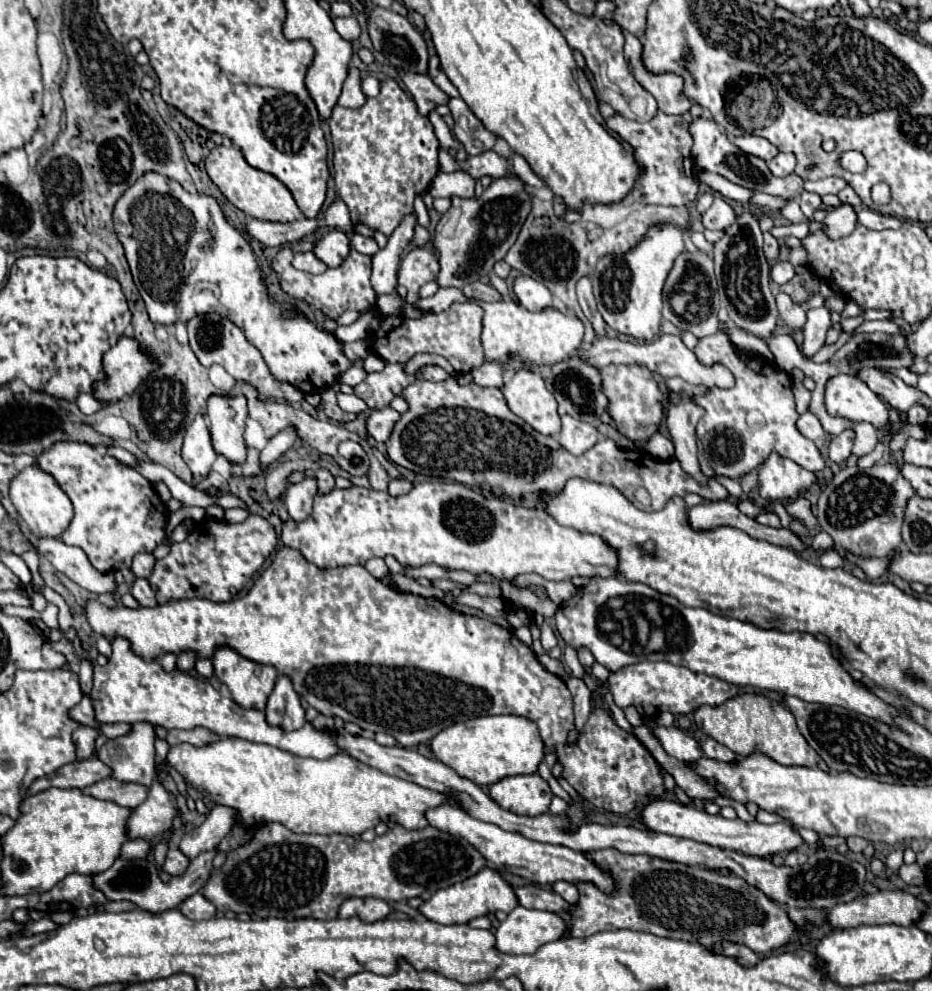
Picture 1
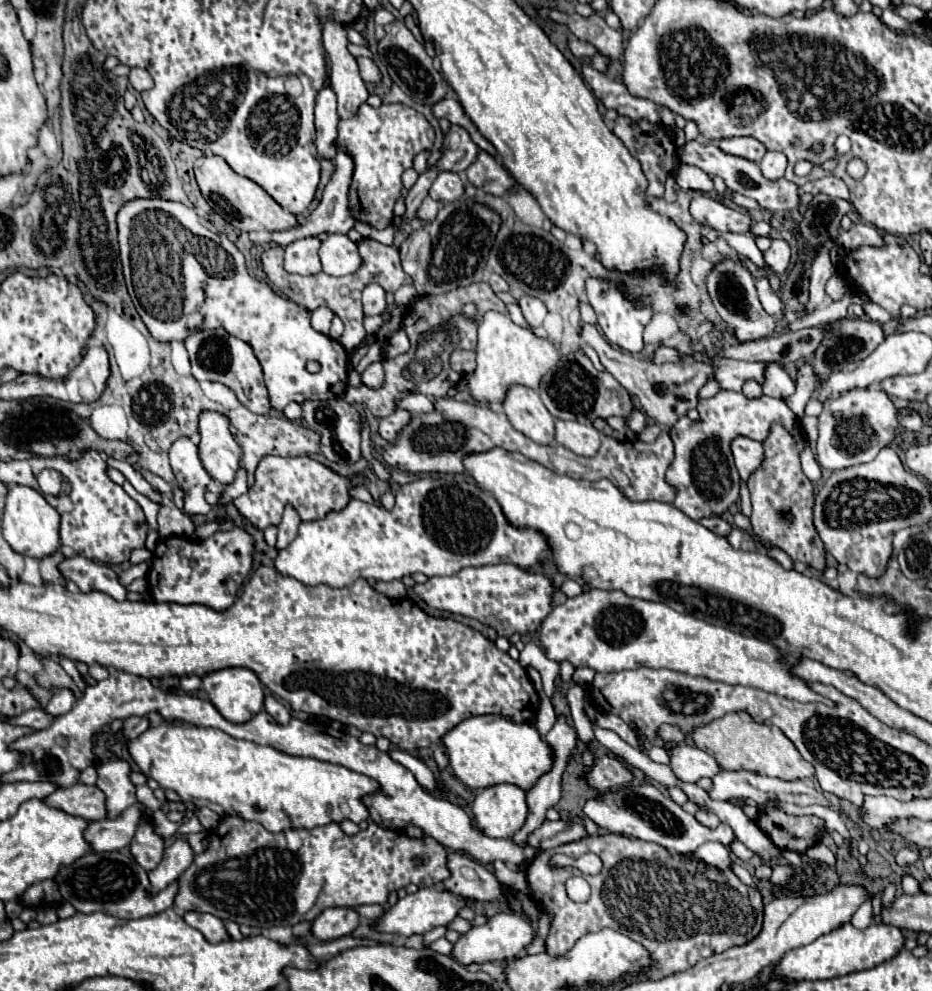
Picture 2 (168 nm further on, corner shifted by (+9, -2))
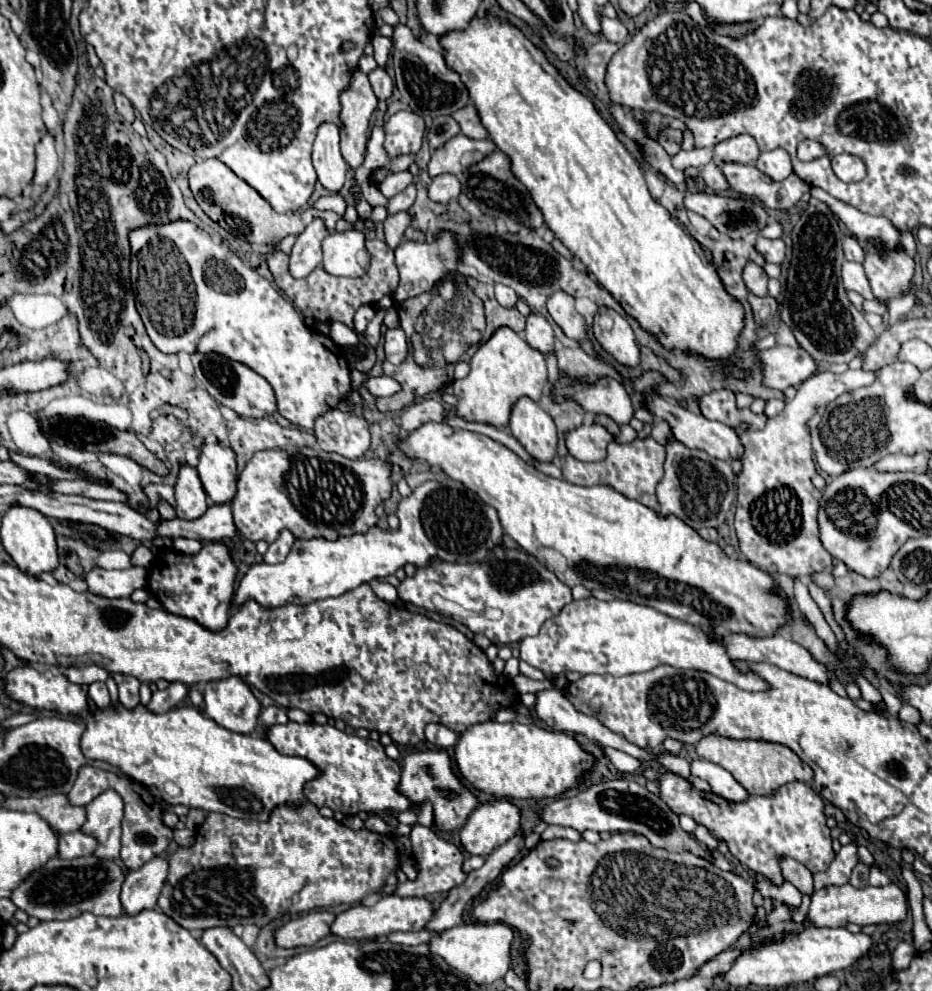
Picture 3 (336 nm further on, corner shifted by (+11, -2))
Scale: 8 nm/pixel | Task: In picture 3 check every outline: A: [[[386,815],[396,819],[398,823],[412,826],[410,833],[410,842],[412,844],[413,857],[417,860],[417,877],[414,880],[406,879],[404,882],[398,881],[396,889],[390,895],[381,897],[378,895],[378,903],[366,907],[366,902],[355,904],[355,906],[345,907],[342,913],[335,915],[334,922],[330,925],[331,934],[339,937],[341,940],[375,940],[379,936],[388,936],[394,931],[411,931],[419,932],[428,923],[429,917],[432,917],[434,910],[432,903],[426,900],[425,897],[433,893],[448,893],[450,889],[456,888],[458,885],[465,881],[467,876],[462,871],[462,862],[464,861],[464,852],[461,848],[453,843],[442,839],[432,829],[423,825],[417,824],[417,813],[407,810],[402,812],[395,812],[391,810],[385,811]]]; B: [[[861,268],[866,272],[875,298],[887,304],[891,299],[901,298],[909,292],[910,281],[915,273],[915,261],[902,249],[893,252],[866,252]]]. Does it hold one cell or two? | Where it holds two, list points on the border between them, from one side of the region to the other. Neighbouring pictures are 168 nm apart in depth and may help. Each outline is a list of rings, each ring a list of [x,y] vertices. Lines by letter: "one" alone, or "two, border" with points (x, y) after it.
A: two, border (391, 894), (408, 896), (424, 898)
B: one

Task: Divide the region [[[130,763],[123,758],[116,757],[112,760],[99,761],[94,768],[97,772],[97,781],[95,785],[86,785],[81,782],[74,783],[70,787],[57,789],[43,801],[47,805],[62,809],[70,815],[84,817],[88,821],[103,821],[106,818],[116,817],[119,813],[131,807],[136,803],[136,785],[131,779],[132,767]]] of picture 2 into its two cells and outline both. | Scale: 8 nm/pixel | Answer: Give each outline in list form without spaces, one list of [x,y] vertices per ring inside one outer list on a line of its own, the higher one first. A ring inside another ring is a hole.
[[[123,758],[99,761],[94,768],[97,772],[95,787],[106,795],[107,818],[119,813],[136,803],[136,785],[131,779],[132,767]]]
[[[77,782],[70,787],[57,789],[57,792],[45,797],[43,801],[65,813],[84,817],[91,822],[107,818],[106,795],[95,785]]]

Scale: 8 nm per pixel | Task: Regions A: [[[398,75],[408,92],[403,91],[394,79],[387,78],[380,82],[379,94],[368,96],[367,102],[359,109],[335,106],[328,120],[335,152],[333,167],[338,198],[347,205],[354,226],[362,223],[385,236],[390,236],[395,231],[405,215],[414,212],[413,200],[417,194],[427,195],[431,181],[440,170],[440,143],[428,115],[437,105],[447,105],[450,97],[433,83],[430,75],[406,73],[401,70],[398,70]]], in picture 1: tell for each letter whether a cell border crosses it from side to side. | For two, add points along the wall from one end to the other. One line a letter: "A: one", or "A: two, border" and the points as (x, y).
A: two, border (408, 91), (414, 100), (417, 110), (427, 116)

